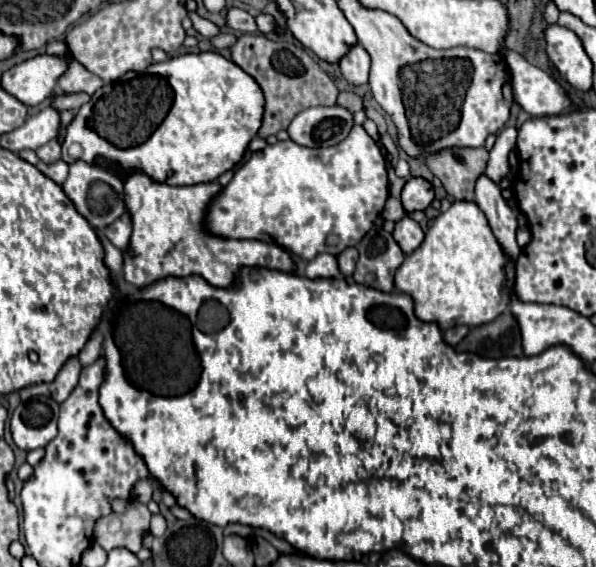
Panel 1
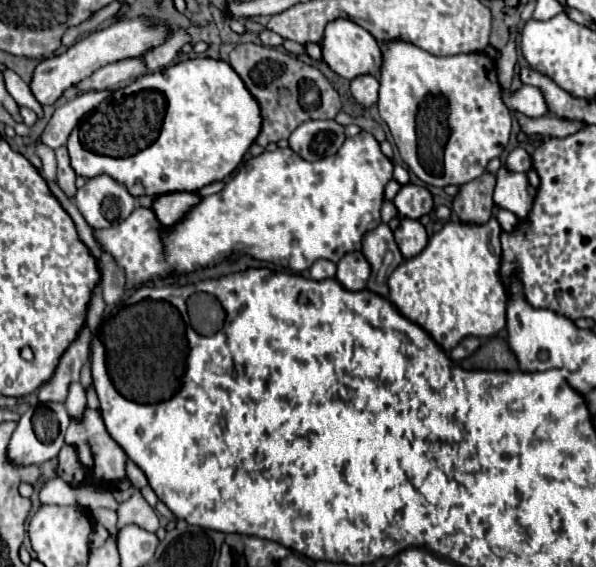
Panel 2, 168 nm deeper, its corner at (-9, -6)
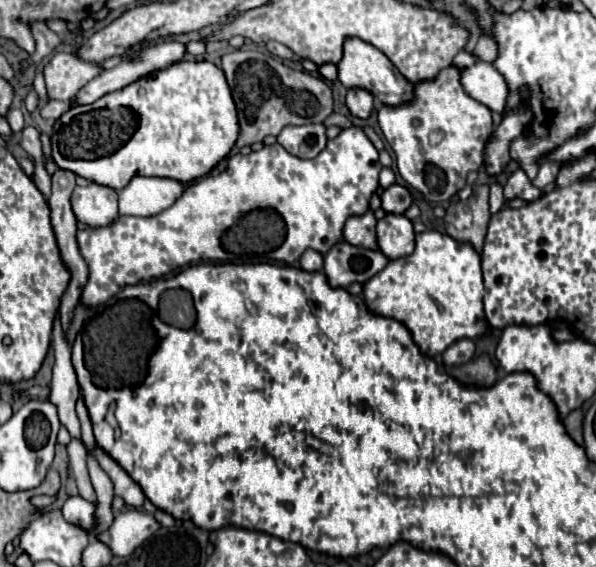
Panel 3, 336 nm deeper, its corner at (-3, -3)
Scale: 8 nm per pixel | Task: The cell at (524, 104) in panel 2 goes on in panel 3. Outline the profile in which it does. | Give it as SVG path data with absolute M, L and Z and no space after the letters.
M477 62L459 70L459 82L467 96L501 114L507 100L507 84L489 62Z

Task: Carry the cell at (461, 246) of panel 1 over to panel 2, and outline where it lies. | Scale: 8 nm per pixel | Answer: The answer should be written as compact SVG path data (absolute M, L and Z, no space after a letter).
M491 217L483 225L470 225L463 221L449 221L439 233L429 239L429 245L415 257L405 259L397 271L389 277L389 301L413 323L425 327L441 347L449 353L459 339L467 335L491 337L505 329L505 307L507 291L501 279L501 227Z

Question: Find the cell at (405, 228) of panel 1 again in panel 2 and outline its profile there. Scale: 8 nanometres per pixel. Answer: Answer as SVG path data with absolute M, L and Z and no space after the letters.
M401 217L399 219L399 229L395 231L395 241L397 241L403 257L411 259L411 257L419 255L425 249L427 231L425 231L425 227L419 221Z

